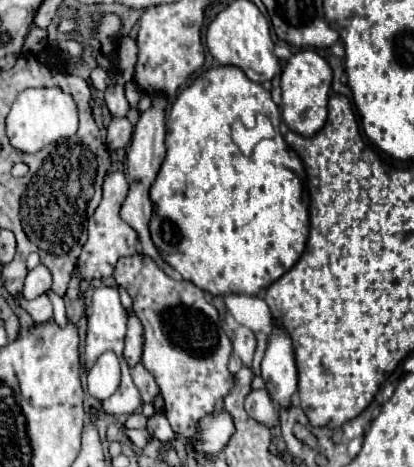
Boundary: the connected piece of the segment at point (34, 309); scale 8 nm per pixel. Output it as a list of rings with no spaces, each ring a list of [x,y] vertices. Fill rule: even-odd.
[[[19,295],[17,303],[33,317],[35,323],[45,323],[45,321],[49,321],[53,317],[53,305],[51,305],[47,295],[39,295],[33,301],[27,301],[23,295]]]

